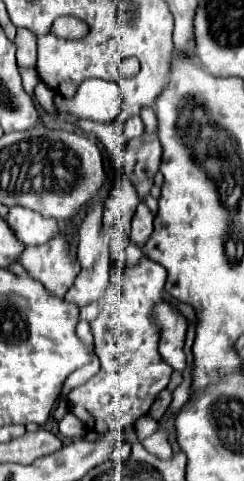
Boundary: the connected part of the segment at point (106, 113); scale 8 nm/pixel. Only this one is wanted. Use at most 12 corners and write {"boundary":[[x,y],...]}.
{"boundary":[[88,79],[76,99],[56,95],[56,111],[80,119],[114,121],[122,91],[112,81]]}

